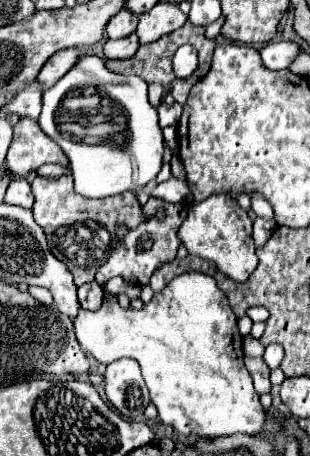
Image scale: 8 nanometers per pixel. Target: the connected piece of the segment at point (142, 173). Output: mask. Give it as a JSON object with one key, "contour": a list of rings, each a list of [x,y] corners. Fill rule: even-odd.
{"contour":[[[80,56],[80,64],[76,64],[76,68],[72,68],[72,72],[64,76],[64,80],[60,80],[56,86],[44,92],[44,104],[42,104],[42,114],[38,122],[44,134],[48,134],[68,156],[70,170],[74,176],[74,190],[86,198],[106,198],[106,196],[114,196],[122,192],[138,192],[150,180],[154,180],[162,168],[162,154],[164,154],[162,128],[158,126],[156,108],[152,108],[148,102],[144,80],[140,80],[138,76],[122,76],[122,74],[110,72],[108,68],[104,68],[104,60],[100,60],[98,56]],[[88,86],[94,88],[98,94],[118,102],[124,108],[128,118],[128,134],[130,134],[130,140],[126,142],[124,148],[118,148],[112,144],[74,146],[74,142],[64,138],[62,132],[58,130],[54,114],[60,108],[66,94],[72,90],[88,88]]]}

